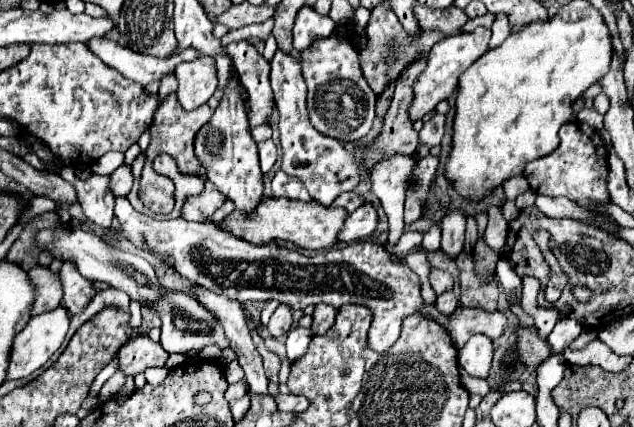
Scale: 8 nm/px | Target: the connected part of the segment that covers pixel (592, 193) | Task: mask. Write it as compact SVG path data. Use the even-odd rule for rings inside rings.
M580 122L564 124L560 130L560 146L548 156L530 160L526 164L524 176L536 194L566 196L584 208L588 208L590 202L608 202L608 162L602 138L594 130L582 128Z

